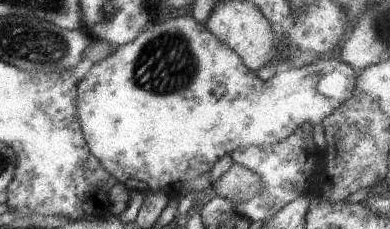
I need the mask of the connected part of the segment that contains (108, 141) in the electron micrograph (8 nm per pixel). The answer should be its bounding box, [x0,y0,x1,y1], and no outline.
[77,16,357,199]

